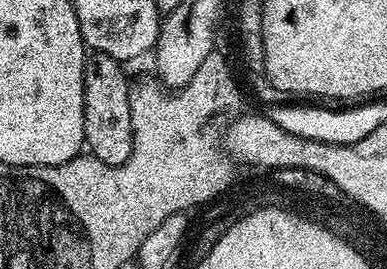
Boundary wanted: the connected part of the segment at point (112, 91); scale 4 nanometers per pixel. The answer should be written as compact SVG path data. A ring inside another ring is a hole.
M92 54L87 61L83 96L85 97L85 133L83 142L90 154L96 155L105 165L125 165L133 149L133 125L129 113L131 83L125 72L124 64L113 57Z

